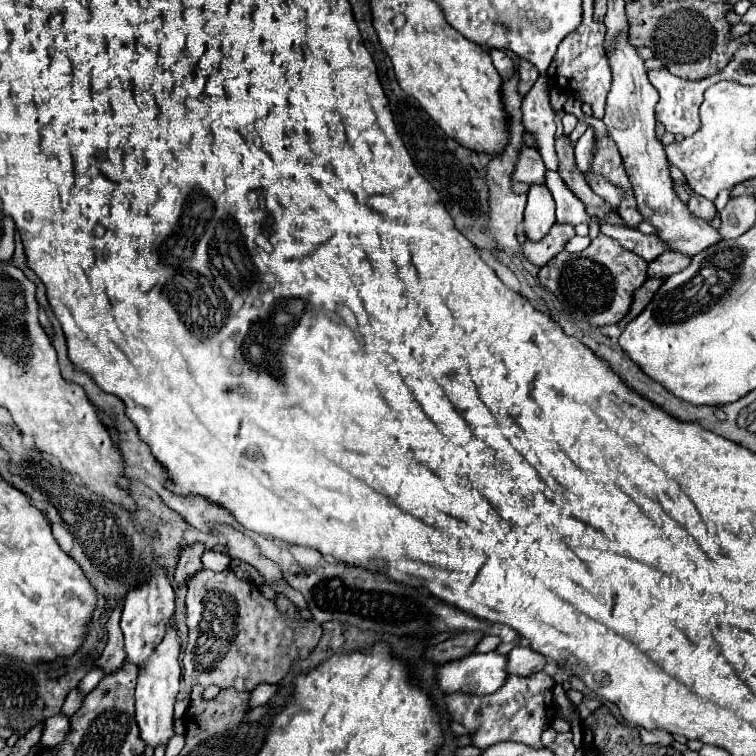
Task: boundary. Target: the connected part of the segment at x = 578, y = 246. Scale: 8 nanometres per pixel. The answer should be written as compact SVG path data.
M575 235L570 241L566 244L565 250L570 253L580 253L590 244L590 238L588 236L578 236Z

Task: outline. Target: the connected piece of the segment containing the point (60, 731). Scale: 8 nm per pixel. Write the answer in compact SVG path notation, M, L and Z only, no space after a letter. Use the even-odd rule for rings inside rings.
M58 712L56 716L52 716L52 720L46 720L40 742L44 746L52 748L52 746L60 744L60 740L64 740L64 736L68 734L68 728L70 728L70 716L66 716L64 712Z

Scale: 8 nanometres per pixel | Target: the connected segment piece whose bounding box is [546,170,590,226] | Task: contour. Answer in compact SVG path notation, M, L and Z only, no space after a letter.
M546 170L546 186L556 202L556 222L558 224L590 224L590 216L584 210L584 204L566 188L558 172Z

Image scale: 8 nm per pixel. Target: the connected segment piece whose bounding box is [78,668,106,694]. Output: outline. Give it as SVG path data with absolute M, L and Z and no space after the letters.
M92 668L92 670L82 678L82 682L80 682L78 686L80 686L80 690L82 690L84 694L88 694L104 676L106 676L106 672L100 672L100 668Z

